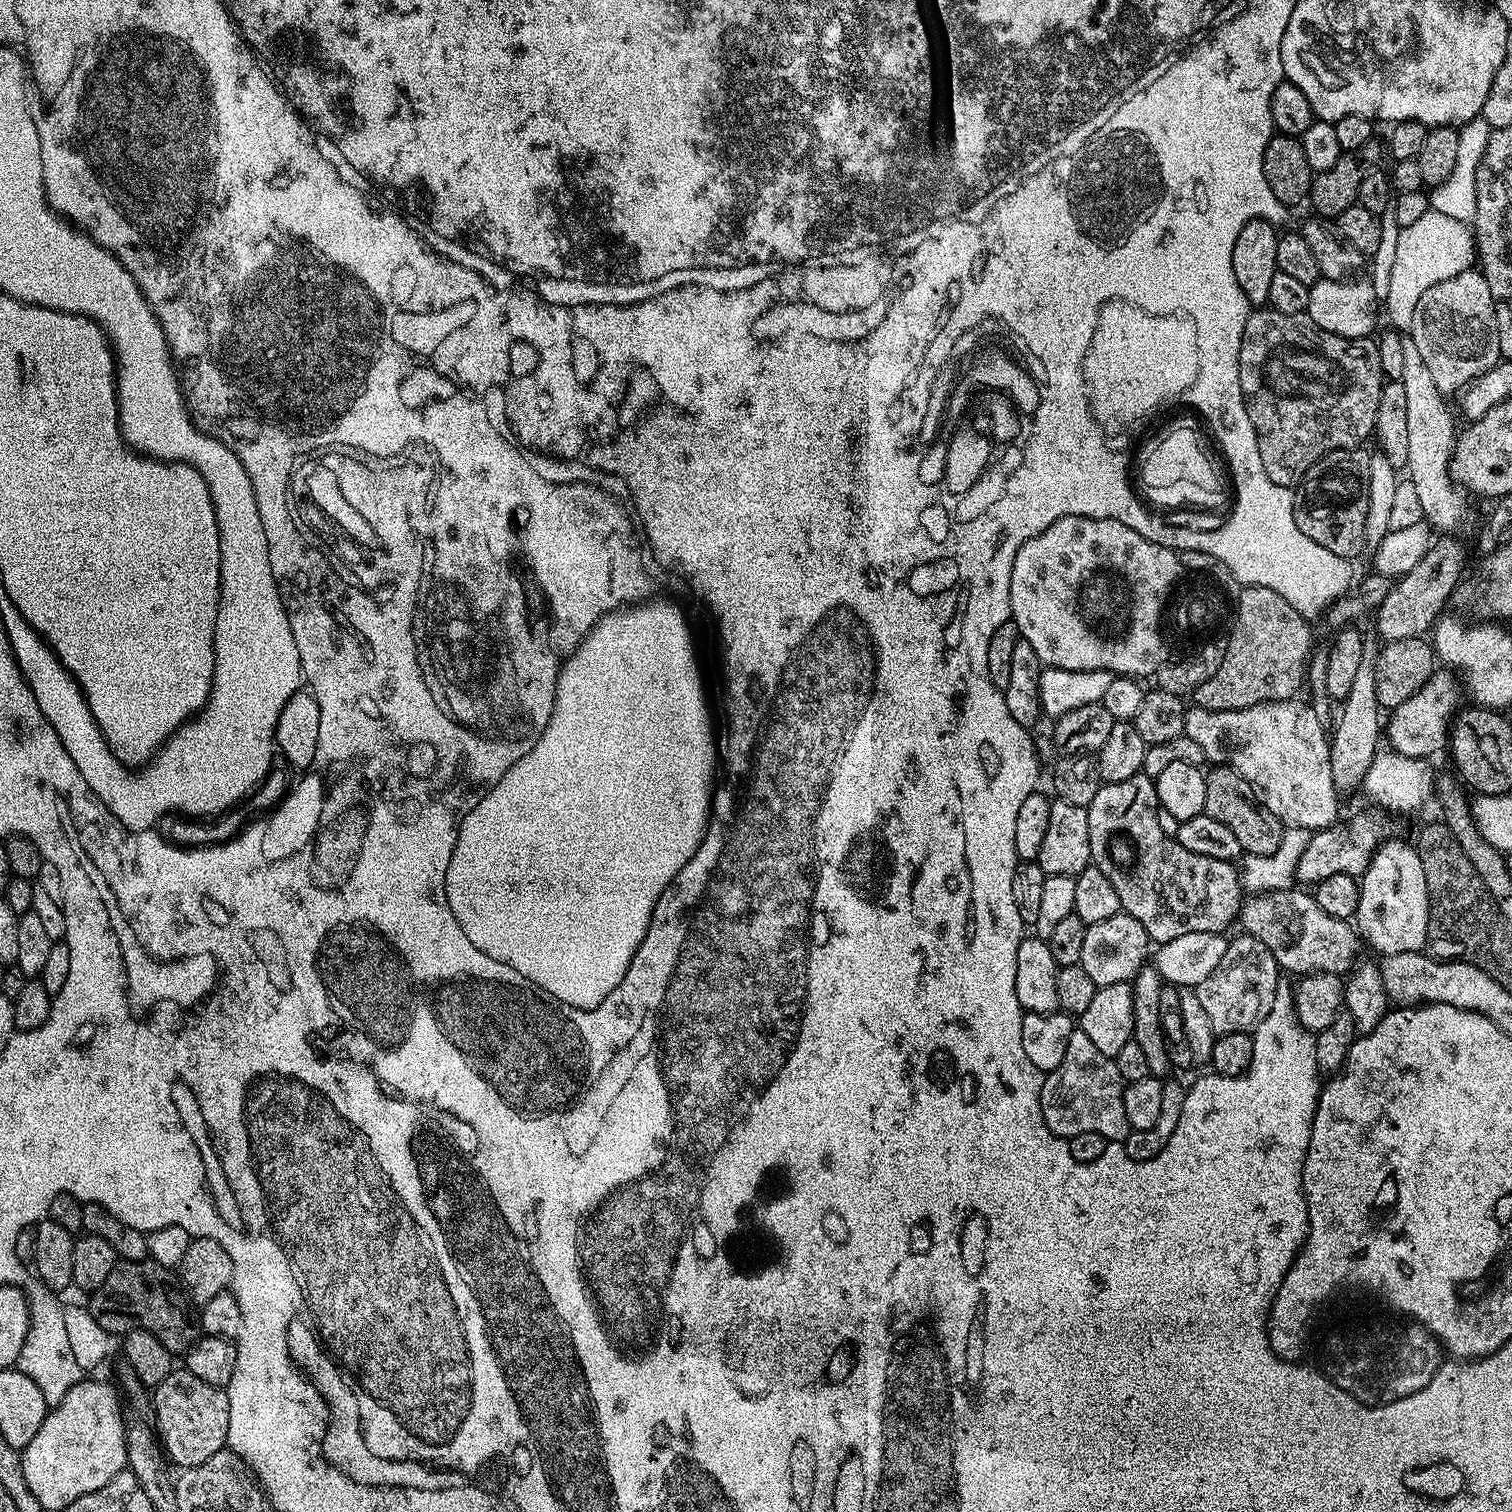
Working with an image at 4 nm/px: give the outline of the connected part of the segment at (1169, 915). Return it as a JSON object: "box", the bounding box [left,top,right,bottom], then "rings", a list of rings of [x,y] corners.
{"box":[1087,774,1242,945],"rings":[[[1141,774],[1126,778],[1126,782],[1101,783],[1098,794],[1094,794],[1094,802],[1090,802],[1087,809],[1092,864],[1102,870],[1106,878],[1110,878],[1120,899],[1121,909],[1146,926],[1149,941],[1161,945],[1181,934],[1223,933],[1224,927],[1234,920],[1242,903],[1242,876],[1237,865],[1231,860],[1194,854],[1175,838],[1162,834],[1162,826],[1158,826],[1156,782],[1153,777]]]}

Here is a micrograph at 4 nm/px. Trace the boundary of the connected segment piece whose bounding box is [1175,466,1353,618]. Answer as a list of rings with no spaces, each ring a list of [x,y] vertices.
[[[1244,466],[1235,471],[1233,478],[1239,485],[1241,503],[1239,507],[1235,507],[1230,522],[1222,528],[1221,532],[1217,532],[1213,536],[1182,532],[1182,540],[1176,540],[1175,551],[1177,553],[1200,551],[1213,555],[1233,572],[1234,578],[1240,584],[1274,590],[1274,594],[1286,598],[1286,602],[1290,602],[1290,606],[1294,606],[1294,610],[1298,610],[1306,618],[1313,618],[1312,616],[1318,615],[1323,608],[1324,611],[1331,609],[1333,602],[1353,587],[1353,565],[1338,554],[1330,554],[1330,550],[1326,550],[1326,546],[1318,546],[1318,542],[1306,538],[1306,534],[1302,534],[1302,530],[1298,530],[1291,490],[1284,489],[1275,482],[1270,482],[1265,470],[1248,470]]]

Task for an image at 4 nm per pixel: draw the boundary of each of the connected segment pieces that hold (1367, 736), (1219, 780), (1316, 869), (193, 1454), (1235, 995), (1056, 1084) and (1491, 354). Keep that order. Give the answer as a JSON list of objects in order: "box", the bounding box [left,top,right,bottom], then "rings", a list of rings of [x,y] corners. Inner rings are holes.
[{"box":[1329,639,1382,792],"rings":[[[1365,639],[1360,664],[1354,677],[1350,694],[1342,702],[1343,710],[1340,714],[1336,730],[1331,733],[1329,744],[1331,778],[1334,780],[1337,791],[1344,792],[1363,785],[1366,770],[1372,765],[1382,738],[1382,709],[1377,702],[1377,686],[1374,684],[1374,675],[1377,670],[1377,658],[1381,647],[1375,639]]]},{"box":[1203,767,1285,856],"rings":[[[1209,767],[1206,772],[1206,806],[1203,815],[1218,818],[1222,826],[1234,830],[1234,838],[1238,838],[1241,853],[1250,856],[1269,856],[1274,854],[1274,850],[1278,850],[1278,846],[1282,846],[1285,829],[1271,812],[1262,807],[1258,796],[1256,801],[1255,795],[1257,796],[1257,793],[1253,785],[1238,775],[1233,768]]]},{"box":[1296,814,1384,886],"rings":[[[1358,814],[1348,822],[1338,822],[1328,828],[1315,831],[1299,856],[1296,880],[1312,886],[1333,874],[1350,874],[1360,877],[1368,869],[1372,855],[1380,846],[1384,834],[1379,820],[1372,814]],[[1309,884],[1309,885],[1308,885]]]},{"box":[150,1370,230,1470],"rings":[[[173,1370],[161,1384],[155,1386],[150,1396],[150,1408],[156,1411],[155,1431],[167,1459],[183,1470],[202,1466],[206,1458],[225,1451],[230,1426],[230,1402],[225,1389],[210,1386],[202,1378],[194,1378],[186,1370]]]},{"box":[1195,934,1282,1035],"rings":[[[1247,934],[1239,935],[1229,941],[1213,973],[1195,987],[1198,1002],[1209,1015],[1211,1028],[1217,1035],[1249,1033],[1260,1025],[1273,1008],[1277,982],[1282,976],[1277,960],[1264,942]]]},{"box":[1040,1030,1130,1142],"rings":[[[1074,1030],[1062,1062],[1044,1076],[1040,1091],[1040,1113],[1044,1124],[1058,1138],[1093,1132],[1102,1134],[1102,1138],[1110,1142],[1123,1142],[1130,1131],[1124,1105],[1125,1087],[1126,1081],[1118,1074],[1115,1059],[1102,1054],[1084,1032]]]},{"box":[1410,270,1502,394],"rings":[[[1469,270],[1430,286],[1418,306],[1414,306],[1414,318],[1410,335],[1418,354],[1428,361],[1430,374],[1434,374],[1434,386],[1445,394],[1459,393],[1477,380],[1483,372],[1489,372],[1502,357],[1498,346],[1498,326],[1494,298],[1486,286],[1486,278],[1479,270]]]}]

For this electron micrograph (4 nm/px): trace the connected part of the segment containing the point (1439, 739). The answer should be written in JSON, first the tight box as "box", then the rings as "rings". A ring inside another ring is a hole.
{"box":[1386,670,1462,758],"rings":[[[1448,670],[1433,671],[1432,676],[1402,706],[1391,709],[1389,718],[1386,720],[1386,742],[1391,751],[1397,752],[1406,758],[1432,758],[1435,752],[1440,752],[1449,747],[1450,744],[1450,725],[1461,707],[1462,688],[1458,683],[1457,677]]]}

